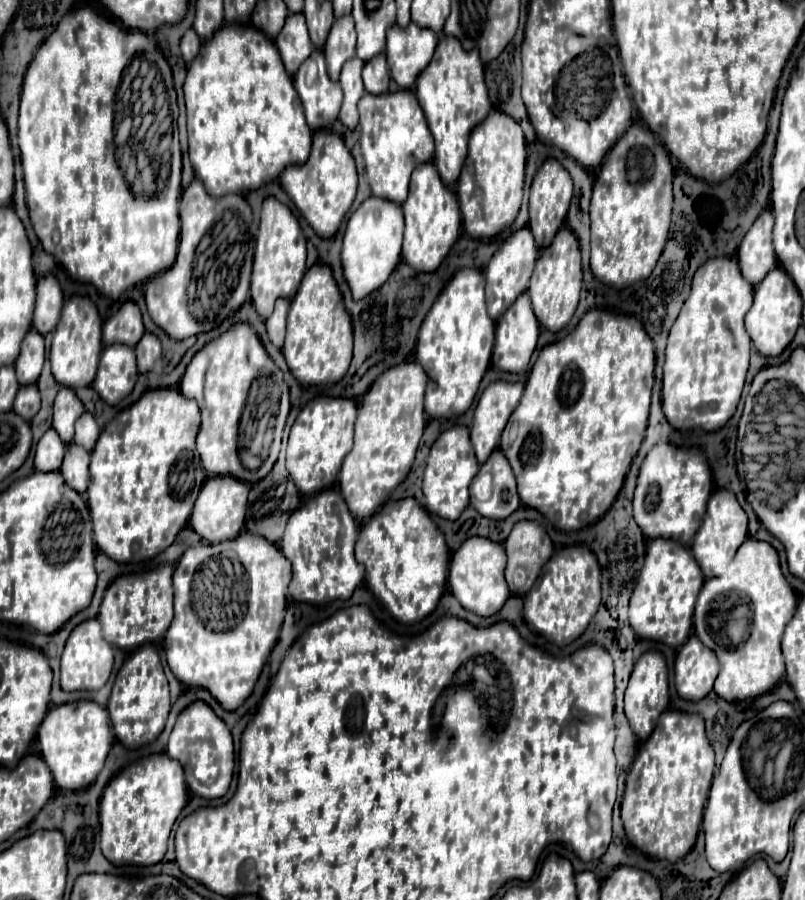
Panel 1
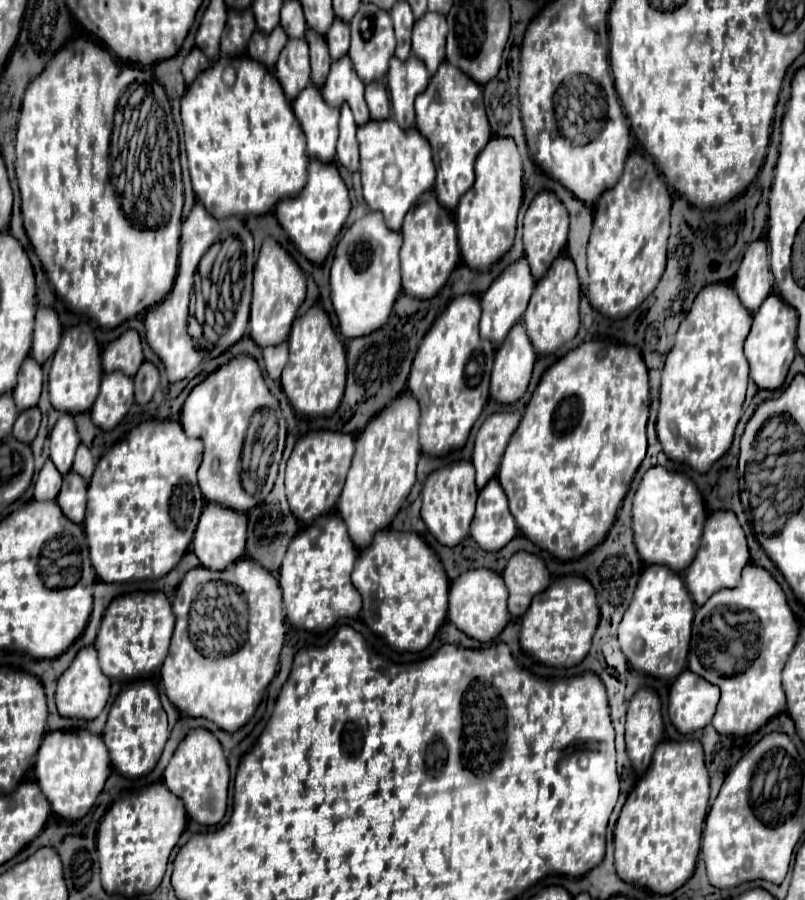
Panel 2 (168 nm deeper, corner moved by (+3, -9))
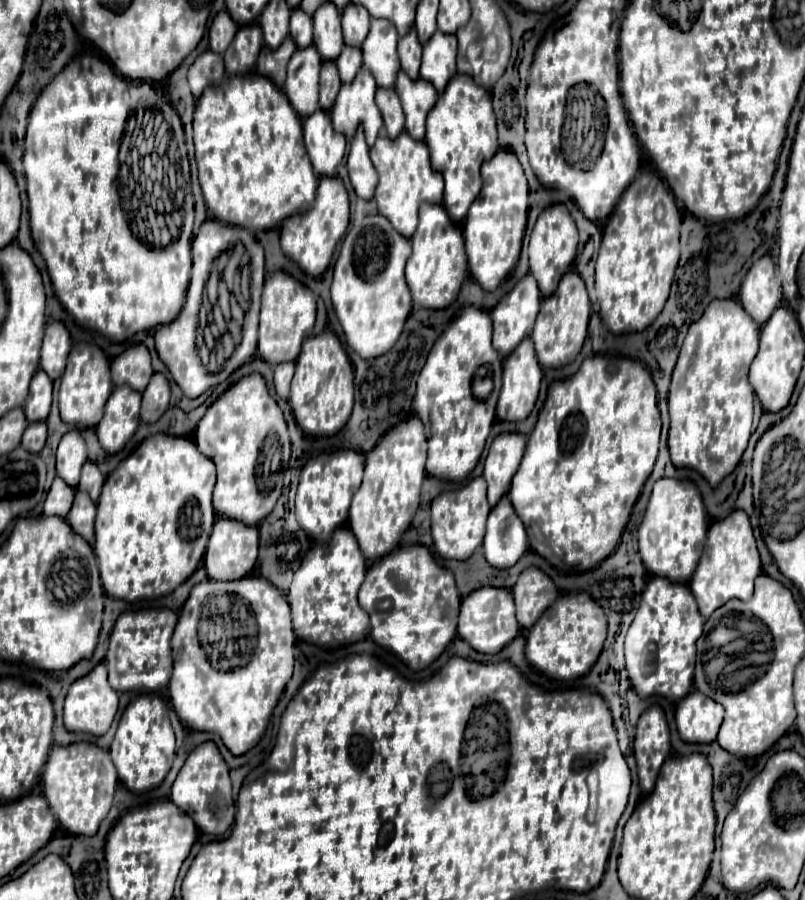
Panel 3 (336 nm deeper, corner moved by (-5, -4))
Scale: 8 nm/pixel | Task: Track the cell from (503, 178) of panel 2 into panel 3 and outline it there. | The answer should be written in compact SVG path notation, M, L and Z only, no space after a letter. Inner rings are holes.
M498 151L482 165L484 187L472 203L462 225L466 257L472 279L486 291L494 291L516 267L528 217L528 183L522 165L510 151Z

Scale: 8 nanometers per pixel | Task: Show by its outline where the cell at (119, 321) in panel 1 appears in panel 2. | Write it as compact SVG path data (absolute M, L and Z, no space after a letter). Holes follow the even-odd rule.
M132 328L122 332L122 336L112 340L102 352L102 368L106 372L122 370L124 374L134 376L142 362L144 362L144 356L140 346L140 336Z

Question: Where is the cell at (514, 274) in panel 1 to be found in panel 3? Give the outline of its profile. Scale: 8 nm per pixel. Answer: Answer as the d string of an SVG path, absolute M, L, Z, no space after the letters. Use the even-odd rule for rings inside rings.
M526 275L502 301L492 309L494 349L508 357L524 337L532 333L540 311L540 293L534 277Z

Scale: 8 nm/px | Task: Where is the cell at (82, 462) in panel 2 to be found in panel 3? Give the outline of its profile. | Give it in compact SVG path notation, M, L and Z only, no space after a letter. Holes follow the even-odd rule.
M86 461L86 465L82 467L82 479L80 479L78 489L86 491L90 495L90 499L96 503L100 497L102 485L104 485L104 475L100 473L100 469L94 463Z

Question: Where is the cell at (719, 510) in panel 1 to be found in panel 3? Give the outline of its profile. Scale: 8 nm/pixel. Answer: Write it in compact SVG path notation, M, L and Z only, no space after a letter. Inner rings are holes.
M732 511L726 519L712 523L704 557L700 559L698 569L694 571L690 581L690 591L696 597L702 617L708 619L718 607L722 607L730 599L748 601L754 591L754 579L760 573L760 555L748 515L744 511Z

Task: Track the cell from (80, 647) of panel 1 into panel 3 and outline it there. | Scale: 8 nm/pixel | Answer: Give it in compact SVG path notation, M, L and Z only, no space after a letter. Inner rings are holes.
M100 663L86 677L72 683L68 697L64 701L64 727L70 733L90 733L100 737L110 729L116 717L116 711L118 711L118 693L110 689L110 683L106 677L106 665Z

